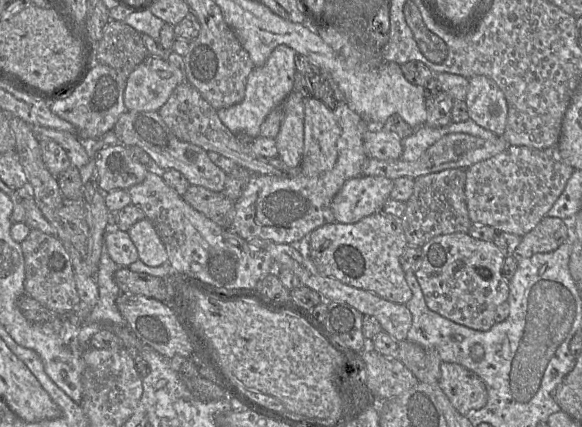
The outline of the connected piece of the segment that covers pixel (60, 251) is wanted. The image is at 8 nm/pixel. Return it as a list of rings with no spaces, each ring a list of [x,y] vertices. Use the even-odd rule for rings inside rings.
[[[31,229],[20,243],[25,261],[25,293],[47,309],[66,317],[80,304],[70,255],[55,236]]]

